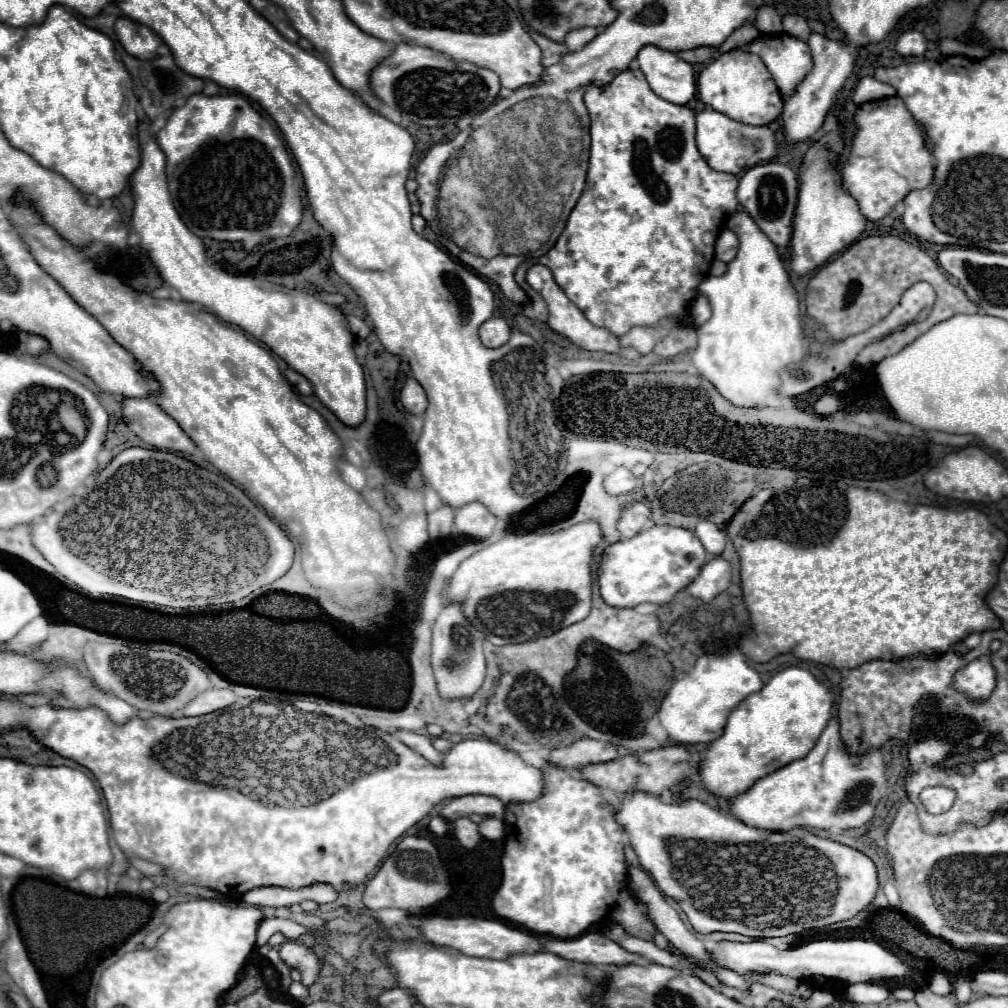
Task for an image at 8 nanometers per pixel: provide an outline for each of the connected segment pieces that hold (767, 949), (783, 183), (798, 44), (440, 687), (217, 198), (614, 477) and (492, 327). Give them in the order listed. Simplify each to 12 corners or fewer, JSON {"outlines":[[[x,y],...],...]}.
{"outlines":[[[823,939],[779,951],[721,941],[717,967],[823,975],[847,983],[903,979],[909,967],[875,941]],[[747,169],[737,199],[777,245],[791,241],[797,175]],[[787,33],[739,49],[763,59],[783,99],[813,67],[809,45]],[[445,607],[433,625],[439,697],[469,701],[483,685],[483,633]],[[191,95],[157,143],[197,237],[291,235],[285,141],[243,95]],[[617,469],[605,481],[609,495],[631,493],[637,479],[627,469]],[[501,317],[481,325],[479,339],[489,349],[509,341],[509,325]]]}

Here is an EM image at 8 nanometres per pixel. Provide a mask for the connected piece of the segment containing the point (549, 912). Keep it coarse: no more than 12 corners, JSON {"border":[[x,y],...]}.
{"border":[[545,765],[505,809],[495,913],[653,941],[601,791]]}

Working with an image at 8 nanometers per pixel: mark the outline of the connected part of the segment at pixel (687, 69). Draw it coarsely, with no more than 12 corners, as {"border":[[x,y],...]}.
{"border":[[645,45],[637,65],[661,99],[687,105],[695,73],[675,53]]}

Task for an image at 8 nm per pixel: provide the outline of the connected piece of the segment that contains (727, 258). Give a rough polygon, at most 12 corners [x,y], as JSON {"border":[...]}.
{"border":[[723,229],[715,258],[725,263],[737,254],[737,235]]}

